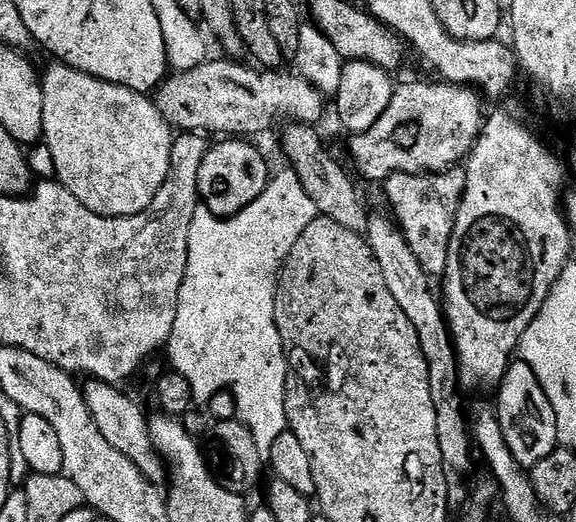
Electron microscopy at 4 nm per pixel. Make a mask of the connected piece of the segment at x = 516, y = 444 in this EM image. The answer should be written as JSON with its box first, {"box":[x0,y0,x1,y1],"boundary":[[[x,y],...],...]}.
{"box":[498,361,558,468],"boundary":[[[513,361],[504,374],[498,393],[500,423],[506,436],[506,444],[510,452],[514,452],[514,460],[518,460],[518,464],[525,468],[537,466],[558,448],[558,424],[538,376],[534,376],[530,364]]]}

